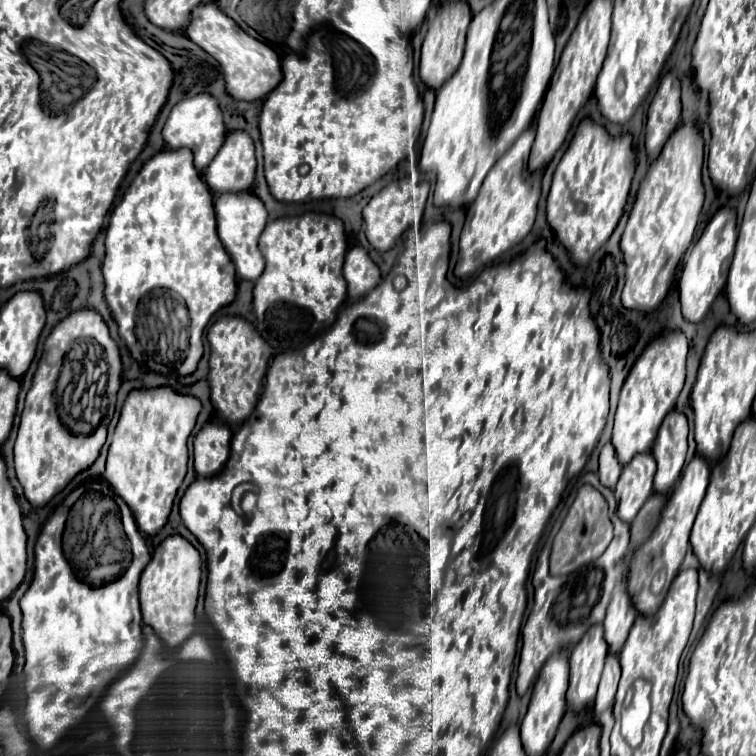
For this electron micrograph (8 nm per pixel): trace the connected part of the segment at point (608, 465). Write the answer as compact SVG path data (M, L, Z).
M606 443L600 451L600 471L598 471L600 483L608 489L614 489L616 481L620 479L620 473L622 473L622 465L616 459L614 447L610 443Z

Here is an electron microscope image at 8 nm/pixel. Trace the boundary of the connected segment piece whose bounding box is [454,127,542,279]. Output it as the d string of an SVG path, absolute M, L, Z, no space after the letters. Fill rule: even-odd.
M534 127L526 129L508 153L492 167L484 185L466 213L466 223L460 235L460 255L456 263L456 277L468 279L476 275L488 261L518 245L532 229L536 219L536 203L540 199L540 173L528 173L528 155L534 143Z

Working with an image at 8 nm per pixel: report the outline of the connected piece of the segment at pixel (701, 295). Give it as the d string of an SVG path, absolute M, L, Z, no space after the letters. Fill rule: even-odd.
M728 207L720 209L712 221L706 225L704 233L700 235L698 243L694 249L684 257L684 267L677 281L678 295L680 295L680 305L684 305L682 315L690 323L700 323L706 313L710 311L712 303L716 301L718 293L724 289L726 279L728 279L728 269L732 263L732 253L736 247L738 239L738 229L736 229L736 213Z

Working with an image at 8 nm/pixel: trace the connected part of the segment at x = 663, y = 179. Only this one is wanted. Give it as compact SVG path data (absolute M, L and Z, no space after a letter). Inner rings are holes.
M682 125L672 133L664 153L650 165L646 179L640 185L620 247L626 265L626 283L622 289L622 305L626 309L650 313L666 299L676 269L692 243L694 229L704 203L704 187L700 179L704 141L694 125Z

